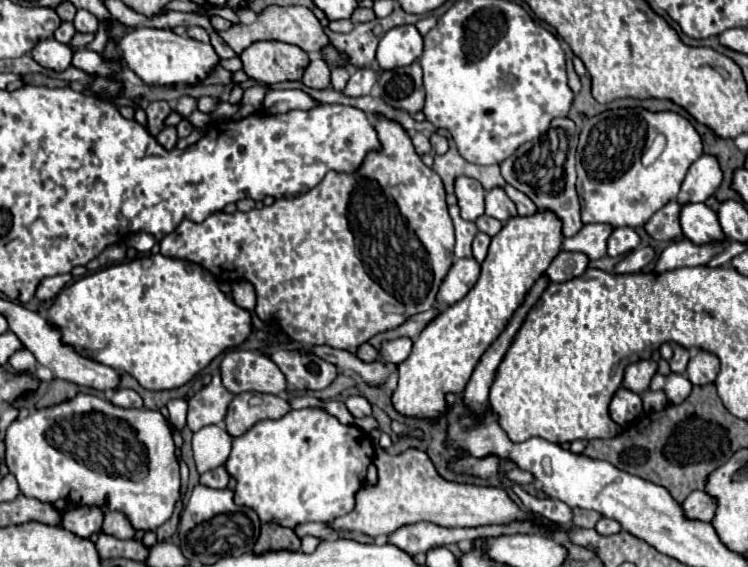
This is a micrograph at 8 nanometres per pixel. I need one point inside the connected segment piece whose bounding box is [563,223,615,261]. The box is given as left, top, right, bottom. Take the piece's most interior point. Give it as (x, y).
(592, 240)

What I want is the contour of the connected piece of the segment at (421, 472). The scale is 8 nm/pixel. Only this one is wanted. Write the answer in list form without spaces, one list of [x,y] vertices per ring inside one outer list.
[[[407,449],[397,455],[389,455],[385,451],[377,451],[381,457],[377,483],[363,483],[363,487],[355,493],[355,509],[347,515],[335,517],[329,527],[335,531],[361,531],[369,537],[391,535],[403,525],[413,525],[419,521],[429,521],[439,527],[479,527],[491,523],[509,523],[513,519],[525,519],[533,513],[523,513],[519,507],[507,497],[503,489],[495,487],[477,487],[477,485],[461,485],[449,483],[441,479],[429,459],[429,455],[421,449]]]

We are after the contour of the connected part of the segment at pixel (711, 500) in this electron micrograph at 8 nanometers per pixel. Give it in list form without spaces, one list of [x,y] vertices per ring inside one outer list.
[[[693,491],[685,503],[683,503],[685,515],[699,519],[699,521],[711,521],[717,511],[717,499],[705,491]]]

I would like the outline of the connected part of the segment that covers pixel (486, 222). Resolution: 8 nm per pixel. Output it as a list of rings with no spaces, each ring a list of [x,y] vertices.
[[[481,215],[481,217],[477,217],[475,225],[477,225],[479,231],[483,231],[483,233],[487,233],[487,235],[491,235],[491,237],[497,235],[497,233],[501,231],[501,227],[503,227],[501,221],[497,221],[497,219],[489,217],[489,215]]]

